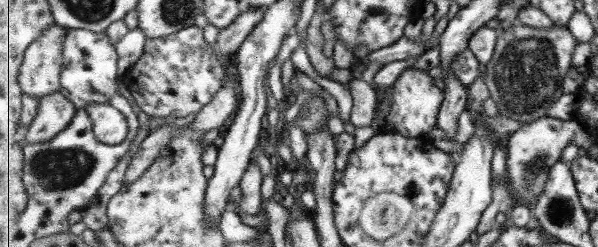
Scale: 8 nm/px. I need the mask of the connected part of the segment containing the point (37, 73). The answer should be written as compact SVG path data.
M54 22L36 42L30 44L23 64L17 70L16 94L27 94L41 99L47 94L59 92L65 64L62 48L68 32L68 28Z

